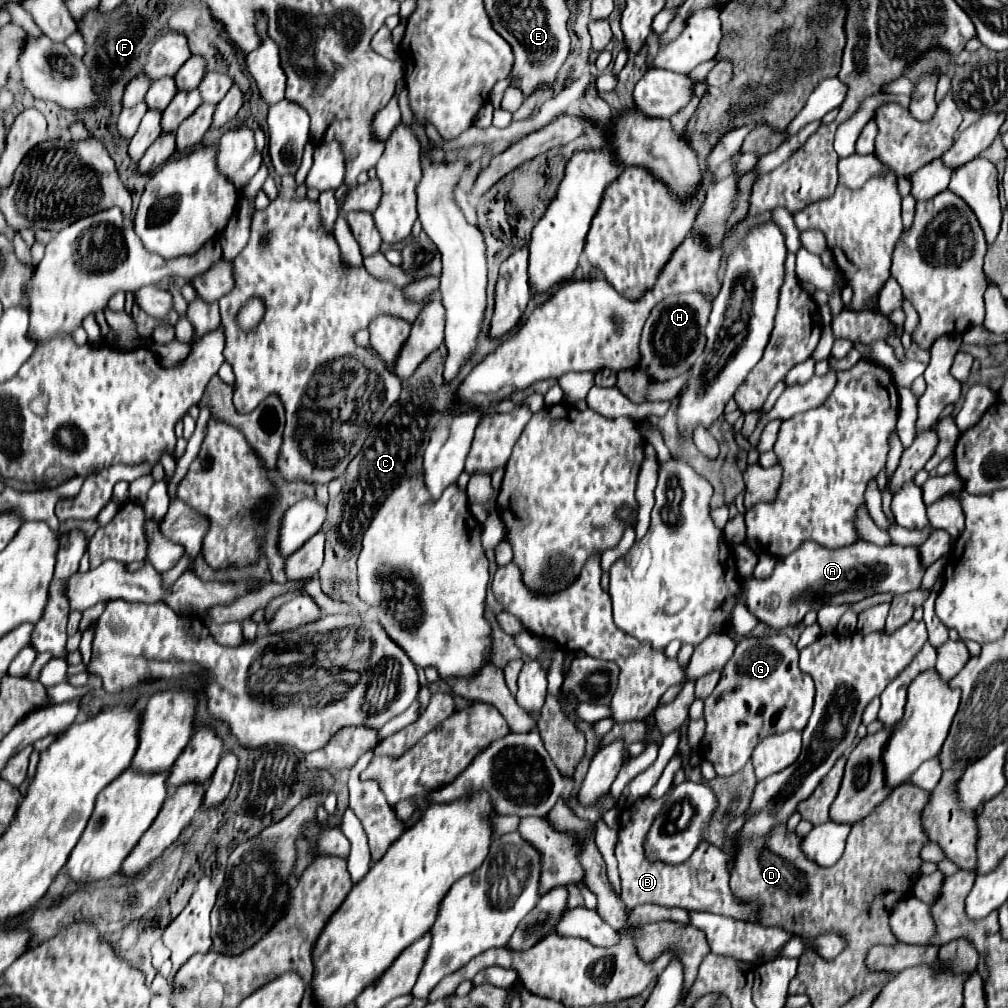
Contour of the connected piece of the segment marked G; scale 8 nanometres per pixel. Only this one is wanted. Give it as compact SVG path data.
M786 635L744 637L726 663L720 683L704 701L706 733L700 743L702 757L714 763L720 777L740 771L754 747L768 735L790 729L802 731L814 705L814 681L798 669L798 649Z

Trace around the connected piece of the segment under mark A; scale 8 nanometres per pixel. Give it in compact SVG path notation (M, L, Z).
M806 541L798 551L794 551L792 555L780 559L776 563L776 569L772 573L772 577L768 579L754 579L754 577L742 577L746 579L746 603L748 609L762 621L768 623L770 627L782 629L786 625L798 625L802 621L802 617L814 607L814 603L832 603L832 605L840 605L840 603L854 603L860 601L864 597L876 595L876 593L894 593L894 595L902 595L908 591L914 591L922 585L922 577L926 573L926 565L922 563L920 557L920 549L910 545L910 547L902 547L902 545L886 545L886 547L878 547L870 541L856 541L852 545L840 547L840 549L826 549L818 543Z

